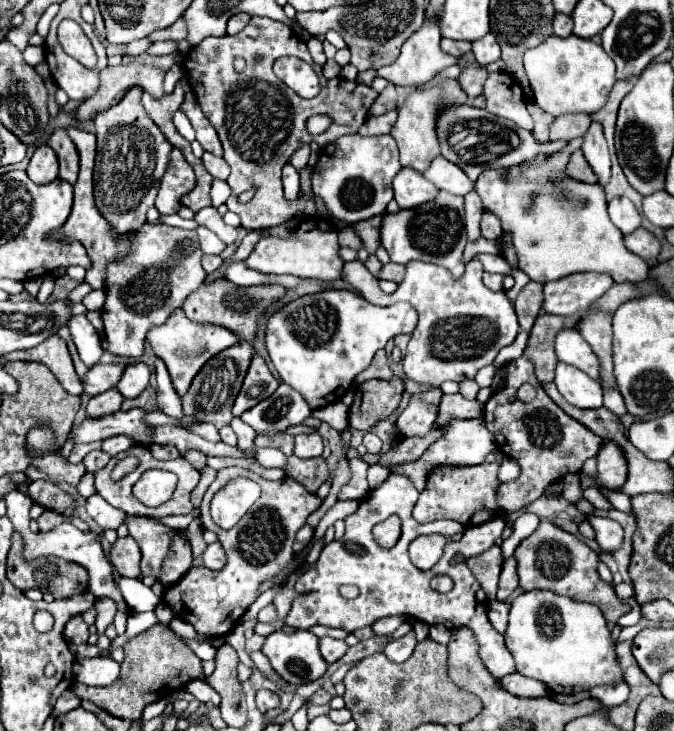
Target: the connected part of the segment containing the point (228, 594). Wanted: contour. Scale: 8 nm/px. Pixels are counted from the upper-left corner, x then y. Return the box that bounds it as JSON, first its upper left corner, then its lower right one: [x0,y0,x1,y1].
[163,468,321,638]

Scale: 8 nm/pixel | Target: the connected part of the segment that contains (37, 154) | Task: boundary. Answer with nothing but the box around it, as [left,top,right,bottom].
[27,144,59,184]

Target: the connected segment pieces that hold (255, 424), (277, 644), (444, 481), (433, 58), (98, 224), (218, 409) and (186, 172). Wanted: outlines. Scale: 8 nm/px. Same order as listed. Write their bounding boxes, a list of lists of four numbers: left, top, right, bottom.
[[241,382,311,432],[261,630,327,686],[413,464,501,526],[377,18,458,86],[61,126,131,290],[183,342,255,428],[155,148,196,214]]

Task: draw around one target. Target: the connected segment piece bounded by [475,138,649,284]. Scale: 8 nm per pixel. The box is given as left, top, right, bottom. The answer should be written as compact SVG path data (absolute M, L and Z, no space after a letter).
M581 138L571 140L563 150L551 154L543 164L529 164L519 176L509 178L509 168L485 170L477 180L477 194L481 196L483 210L495 214L501 220L503 232L511 234L511 242L517 252L517 266L535 282L551 282L573 272L603 272L615 282L643 282L647 278L649 266L637 254L631 254L623 244L621 230L607 216L607 200L601 184L575 182L565 174L565 166L575 150L581 148Z

